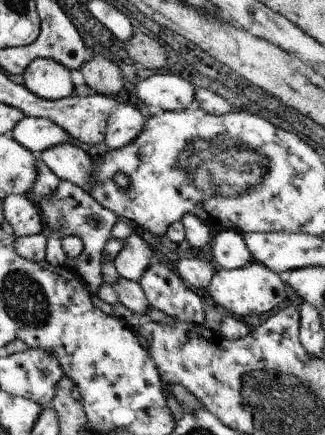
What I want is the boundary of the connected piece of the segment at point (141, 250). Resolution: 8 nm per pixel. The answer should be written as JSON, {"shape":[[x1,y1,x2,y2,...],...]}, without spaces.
{"shape":[[135,229,124,240,124,246,113,261,120,276,138,282,143,271,152,264,152,249]]}

